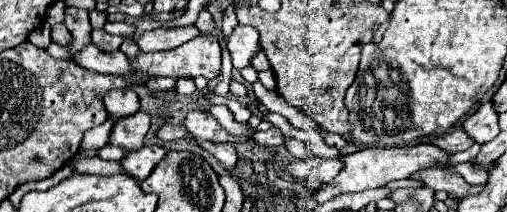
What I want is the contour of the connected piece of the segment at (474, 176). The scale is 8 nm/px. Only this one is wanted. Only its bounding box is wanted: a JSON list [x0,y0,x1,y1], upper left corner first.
[451,162,491,186]

